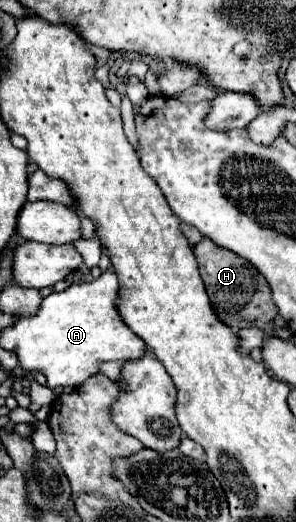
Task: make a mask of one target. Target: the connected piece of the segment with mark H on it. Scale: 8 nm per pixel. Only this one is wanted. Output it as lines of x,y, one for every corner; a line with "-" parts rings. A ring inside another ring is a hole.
203,237
193,247
195,259
199,263
199,273
205,283
207,295
211,299
213,311
231,329
243,329
243,327
259,327
267,331
267,337
273,335
273,323
277,319
277,305
271,299
271,287
265,281
265,277
249,263
247,259
235,255
229,249
223,249
215,245
211,239

